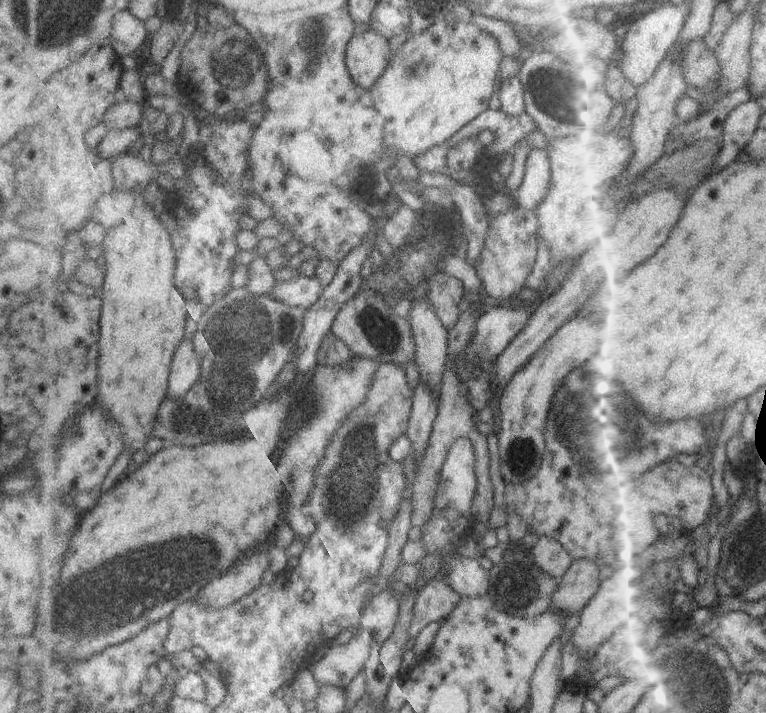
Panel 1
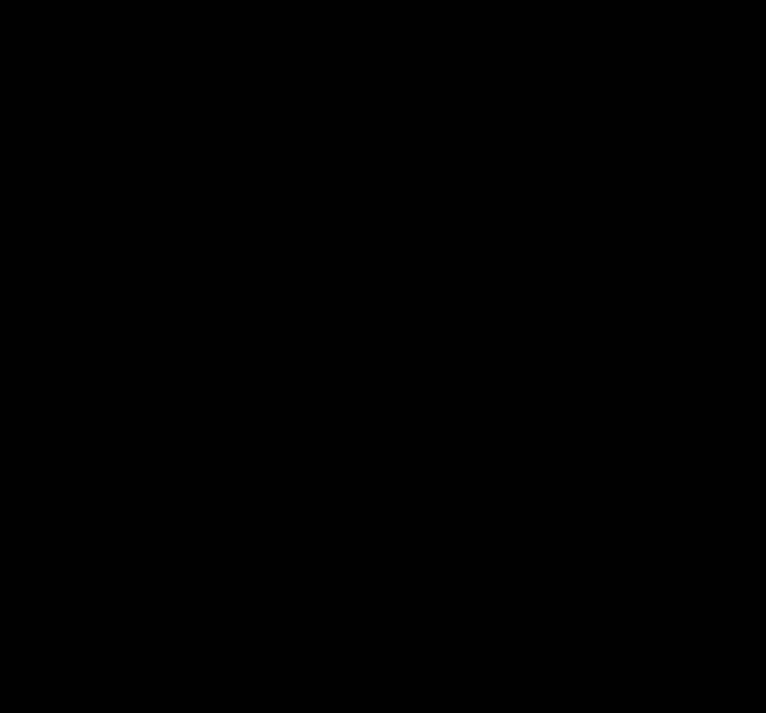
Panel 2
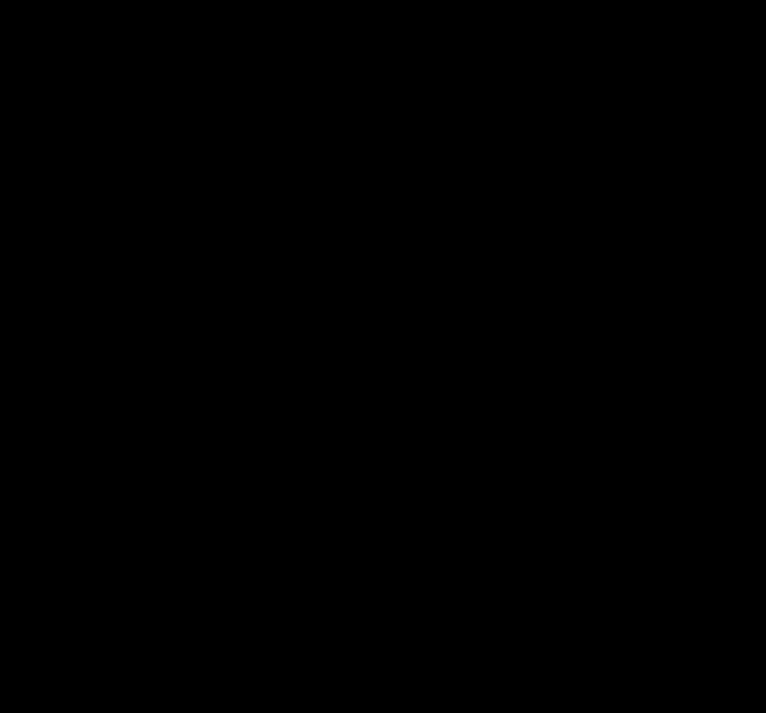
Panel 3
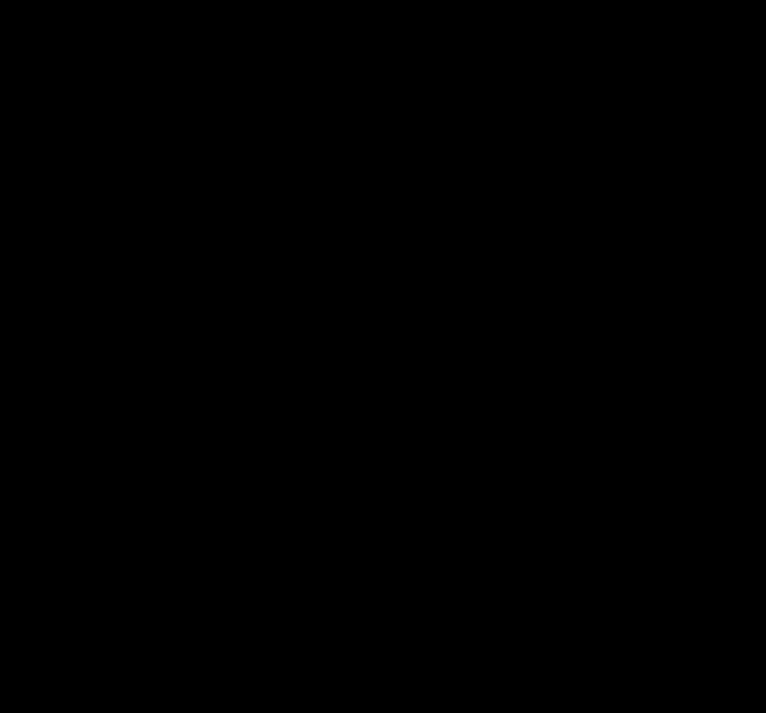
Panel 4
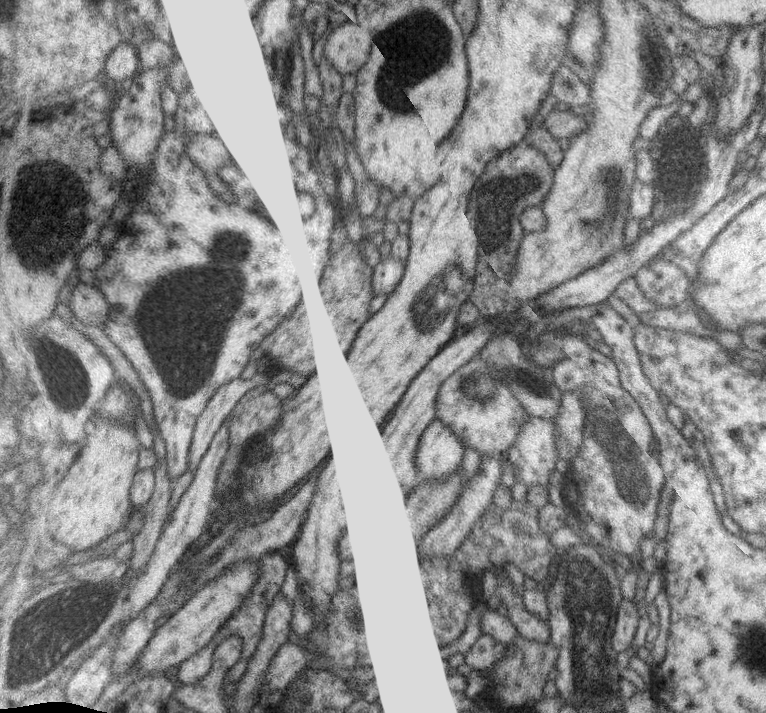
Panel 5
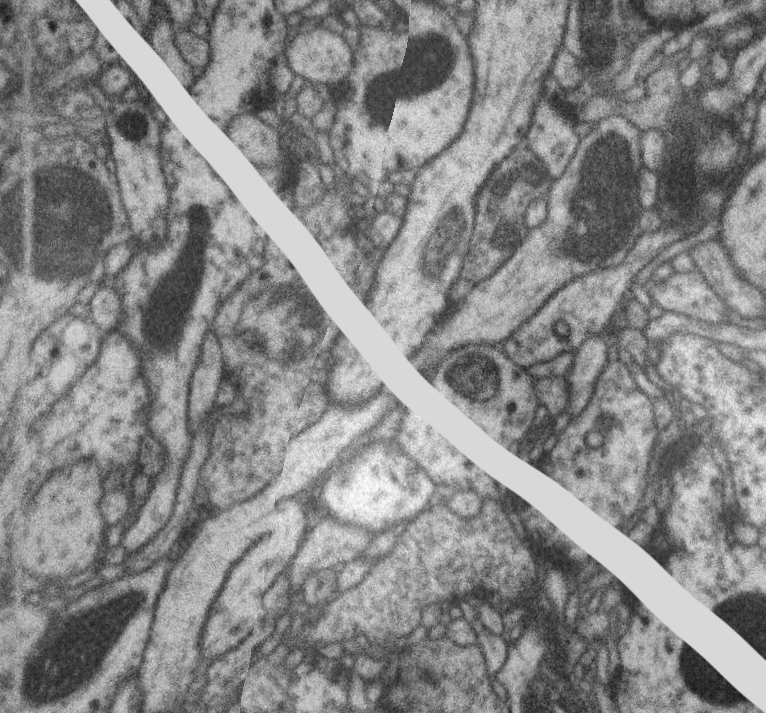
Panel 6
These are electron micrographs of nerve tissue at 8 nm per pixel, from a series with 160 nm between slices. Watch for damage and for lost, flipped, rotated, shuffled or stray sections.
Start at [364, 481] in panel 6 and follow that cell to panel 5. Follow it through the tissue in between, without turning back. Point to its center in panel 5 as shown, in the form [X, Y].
[442, 450]

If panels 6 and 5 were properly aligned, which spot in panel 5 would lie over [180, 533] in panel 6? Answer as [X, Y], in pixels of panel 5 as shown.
[185, 522]

